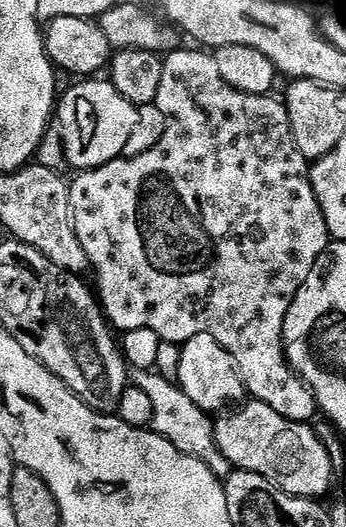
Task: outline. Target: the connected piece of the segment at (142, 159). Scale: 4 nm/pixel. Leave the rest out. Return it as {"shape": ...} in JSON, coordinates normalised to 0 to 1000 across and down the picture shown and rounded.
{"shape":[[[517,89],[500,101],[477,102],[457,192],[462,213],[471,224],[486,226],[486,235],[465,247],[445,273],[390,298],[350,296],[341,304],[315,306],[275,321],[240,321],[217,334],[225,336],[217,343],[199,345],[214,436],[231,454],[231,469],[243,469],[254,484],[260,510],[283,516],[277,556],[309,609],[332,626],[436,624],[471,647],[500,651],[532,649],[569,632],[613,636],[688,687],[699,721],[731,759],[775,765],[775,772],[809,780],[847,799],[893,801],[896,789],[922,782],[919,759],[908,755],[908,744],[893,731],[861,713],[861,702],[838,694],[827,664],[815,658],[815,630],[832,583],[844,577],[855,552],[867,552],[879,529],[890,528],[890,514],[902,514],[905,503],[925,491],[948,463],[942,417],[908,368],[908,351],[896,343],[902,313],[844,264],[824,197],[806,186],[801,192],[792,180],[708,176],[705,171],[665,163],[645,142],[636,142],[621,110],[604,99],[572,93]]]}

